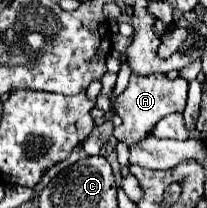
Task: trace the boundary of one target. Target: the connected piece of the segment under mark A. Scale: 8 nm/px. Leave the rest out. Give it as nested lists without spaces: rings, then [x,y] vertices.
[[[152,73],[146,77],[140,75],[130,75],[130,83],[122,95],[116,97],[114,101],[114,113],[122,119],[118,127],[114,127],[114,137],[116,141],[126,143],[128,147],[140,143],[148,135],[152,135],[154,125],[170,115],[170,113],[182,113],[186,107],[186,97],[188,97],[188,81],[186,79],[168,79],[164,73]]]

